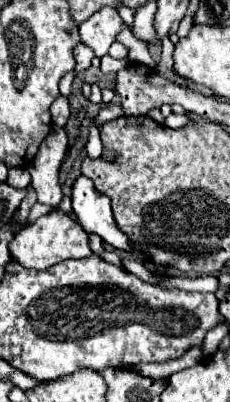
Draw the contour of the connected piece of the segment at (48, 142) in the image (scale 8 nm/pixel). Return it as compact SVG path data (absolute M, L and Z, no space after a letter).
M54 126L51 133L41 143L37 157L31 163L31 185L37 191L37 201L57 207L61 203L61 187L59 187L59 165L67 151L68 137L66 130Z

